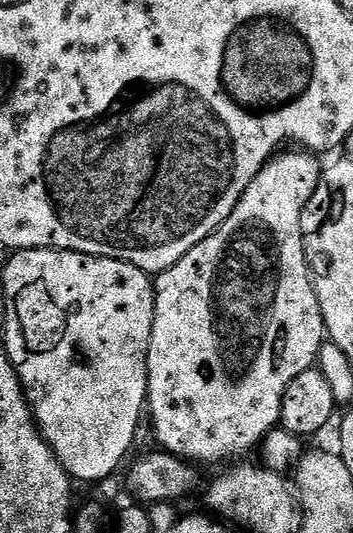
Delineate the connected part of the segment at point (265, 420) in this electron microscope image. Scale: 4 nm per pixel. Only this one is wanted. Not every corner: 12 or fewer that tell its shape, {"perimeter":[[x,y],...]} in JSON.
{"perimeter":[[275,155],[157,273],[159,449],[238,460],[315,367],[324,164]]}

